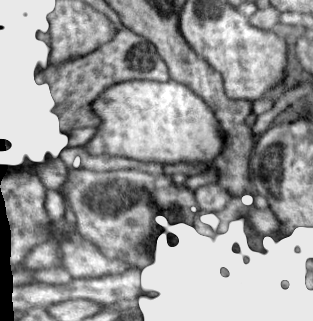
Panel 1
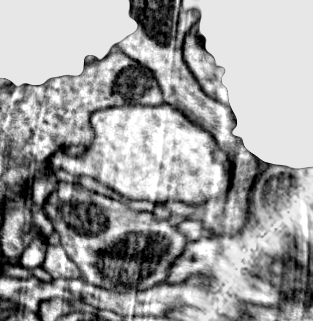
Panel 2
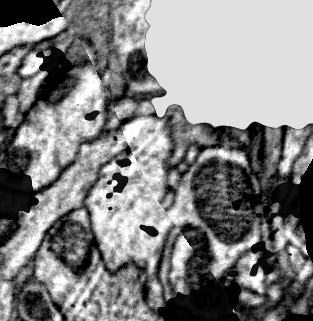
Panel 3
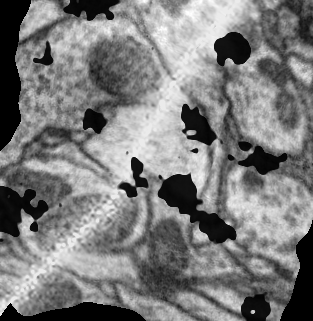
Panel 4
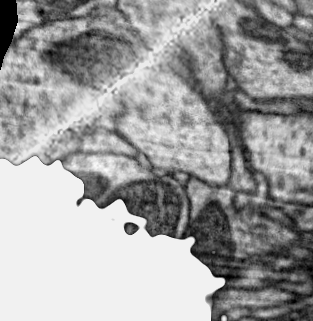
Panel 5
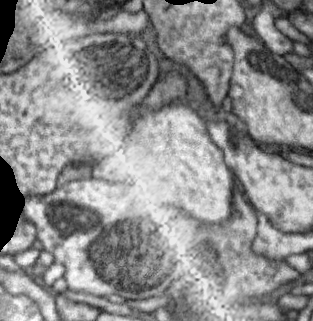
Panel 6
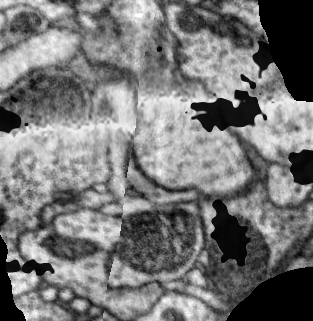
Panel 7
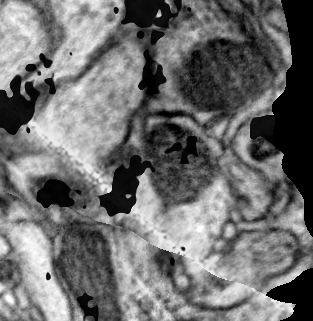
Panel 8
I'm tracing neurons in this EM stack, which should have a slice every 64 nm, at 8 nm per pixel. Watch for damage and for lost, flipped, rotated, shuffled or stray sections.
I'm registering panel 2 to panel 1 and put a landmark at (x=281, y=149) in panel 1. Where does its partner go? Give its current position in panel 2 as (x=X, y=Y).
(x=285, y=186)

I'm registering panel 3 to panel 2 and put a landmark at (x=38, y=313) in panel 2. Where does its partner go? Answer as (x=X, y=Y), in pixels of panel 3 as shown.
(x=309, y=283)

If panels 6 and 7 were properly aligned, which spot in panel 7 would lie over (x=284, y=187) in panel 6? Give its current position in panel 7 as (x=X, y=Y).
(x=280, y=124)

